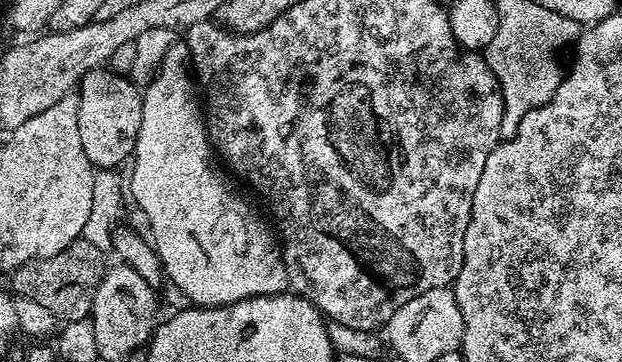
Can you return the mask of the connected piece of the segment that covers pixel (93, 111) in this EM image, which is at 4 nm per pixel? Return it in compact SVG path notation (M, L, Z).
M107 66L95 68L85 74L79 82L80 104L75 105L78 135L82 137L82 150L90 158L93 169L119 169L124 161L135 153L138 130L142 122L142 92L128 76L120 76Z

